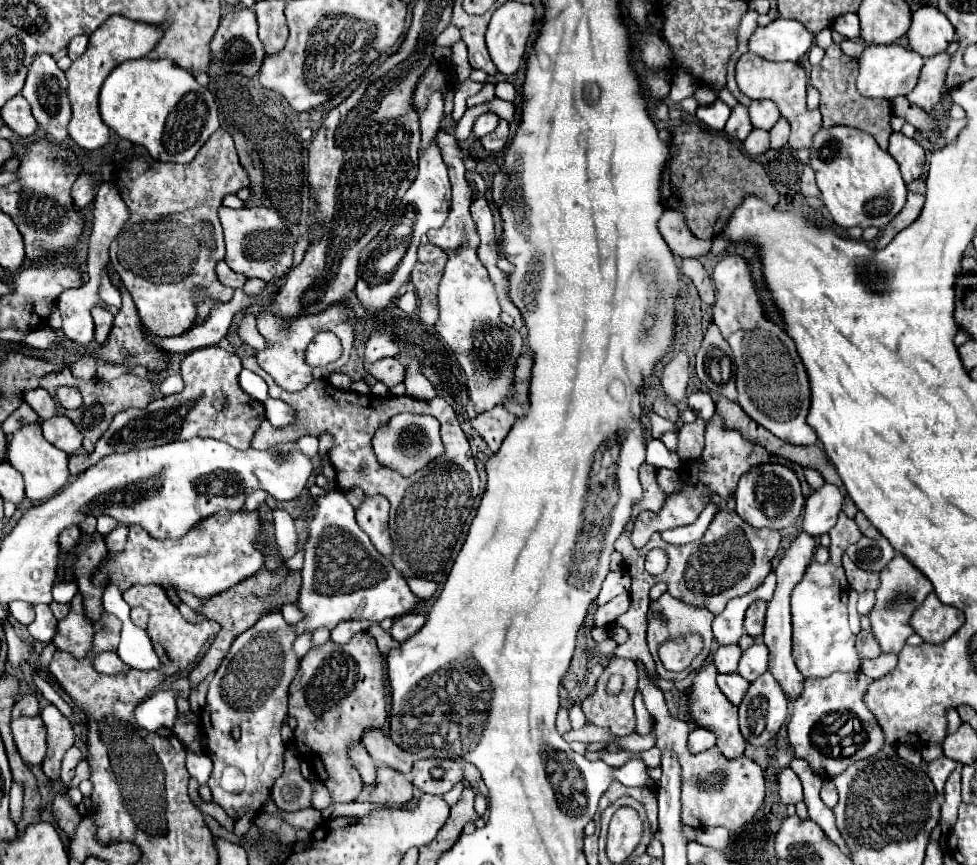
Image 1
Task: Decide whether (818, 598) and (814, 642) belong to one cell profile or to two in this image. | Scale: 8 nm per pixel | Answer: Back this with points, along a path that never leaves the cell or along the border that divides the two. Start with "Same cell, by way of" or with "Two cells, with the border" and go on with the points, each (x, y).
Same cell, by way of (818, 642)

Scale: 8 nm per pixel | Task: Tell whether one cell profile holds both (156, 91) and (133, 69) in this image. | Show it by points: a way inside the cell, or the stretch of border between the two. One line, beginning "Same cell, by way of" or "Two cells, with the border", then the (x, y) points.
Same cell, by way of (144, 80)

